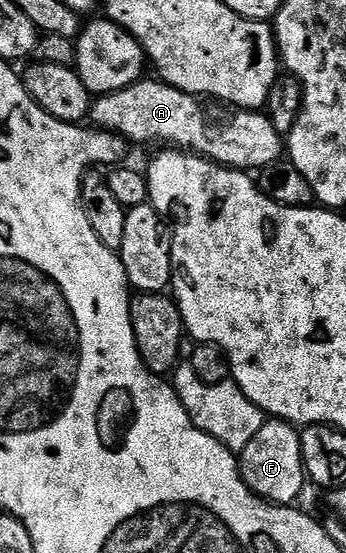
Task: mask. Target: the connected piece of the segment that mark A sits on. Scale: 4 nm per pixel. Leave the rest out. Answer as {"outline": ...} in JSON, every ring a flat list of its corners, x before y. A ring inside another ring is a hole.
{"outline":[[141,78,136,82,126,83,125,88,118,92,109,92,92,101,91,120,94,120,98,129,109,134,116,134,126,141,134,140,137,144,161,144,157,146,172,146,174,149,190,153,194,156,204,156,215,164,224,164,227,168,238,170,260,170,278,163,283,156,283,137,271,126,268,115,261,110,237,110,230,120,222,124,205,124,205,108,196,96,188,96,186,92,180,92,170,84,160,79]]}

